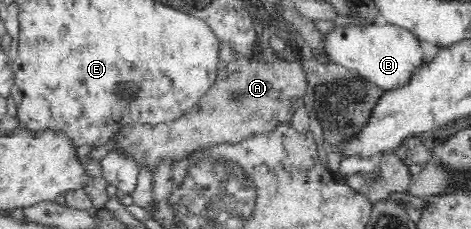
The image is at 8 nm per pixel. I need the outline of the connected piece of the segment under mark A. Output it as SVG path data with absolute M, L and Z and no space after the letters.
M285 55L271 63L247 60L227 78L217 77L213 86L187 113L164 123L134 122L117 134L114 148L123 147L127 153L150 168L162 159L181 160L193 151L217 143L240 143L293 118L296 107L304 104L307 78L301 62Z

